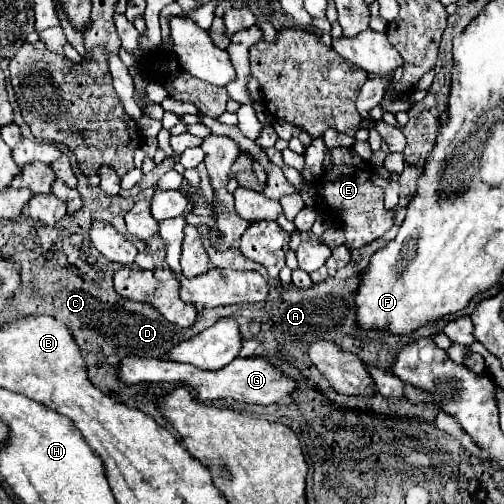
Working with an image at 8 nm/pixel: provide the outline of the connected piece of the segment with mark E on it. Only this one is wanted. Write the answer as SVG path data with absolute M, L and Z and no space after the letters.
M334 148L332 160L334 170L322 176L318 182L318 200L326 202L328 216L334 222L340 222L346 234L346 246L350 250L362 248L372 240L384 236L392 228L394 212L384 208L384 192L374 186L370 166L352 150L352 148Z

